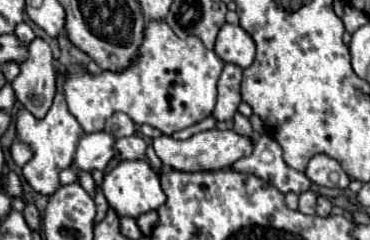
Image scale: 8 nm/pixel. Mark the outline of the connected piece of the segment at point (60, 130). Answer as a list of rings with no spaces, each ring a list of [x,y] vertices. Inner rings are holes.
[[[58,90],[54,96],[54,102],[48,110],[48,114],[44,118],[36,118],[32,116],[26,108],[20,108],[16,114],[16,136],[20,142],[28,144],[32,150],[32,158],[30,162],[24,164],[22,174],[26,178],[26,182],[38,192],[48,196],[48,190],[56,190],[60,188],[60,170],[68,168],[74,160],[74,152],[78,146],[78,140],[84,136],[82,126],[78,124],[78,120],[68,112],[68,106],[64,102],[64,92]]]

